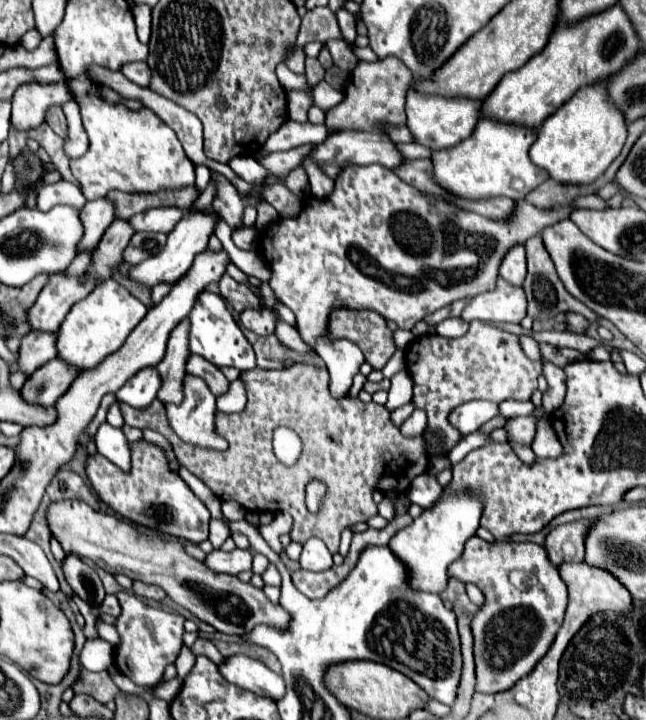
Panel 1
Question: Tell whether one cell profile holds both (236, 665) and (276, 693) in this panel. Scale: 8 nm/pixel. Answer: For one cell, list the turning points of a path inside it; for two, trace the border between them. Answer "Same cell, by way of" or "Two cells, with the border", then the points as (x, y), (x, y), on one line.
Same cell, by way of (259, 678)

